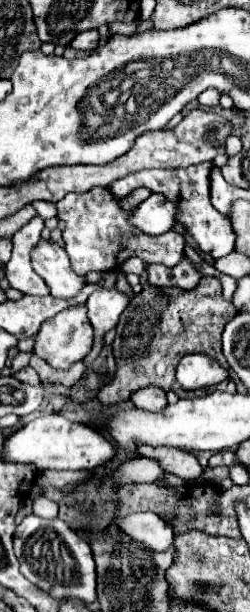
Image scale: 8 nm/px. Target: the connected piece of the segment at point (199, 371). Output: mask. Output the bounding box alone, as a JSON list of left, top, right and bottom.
[176,354,228,390]

